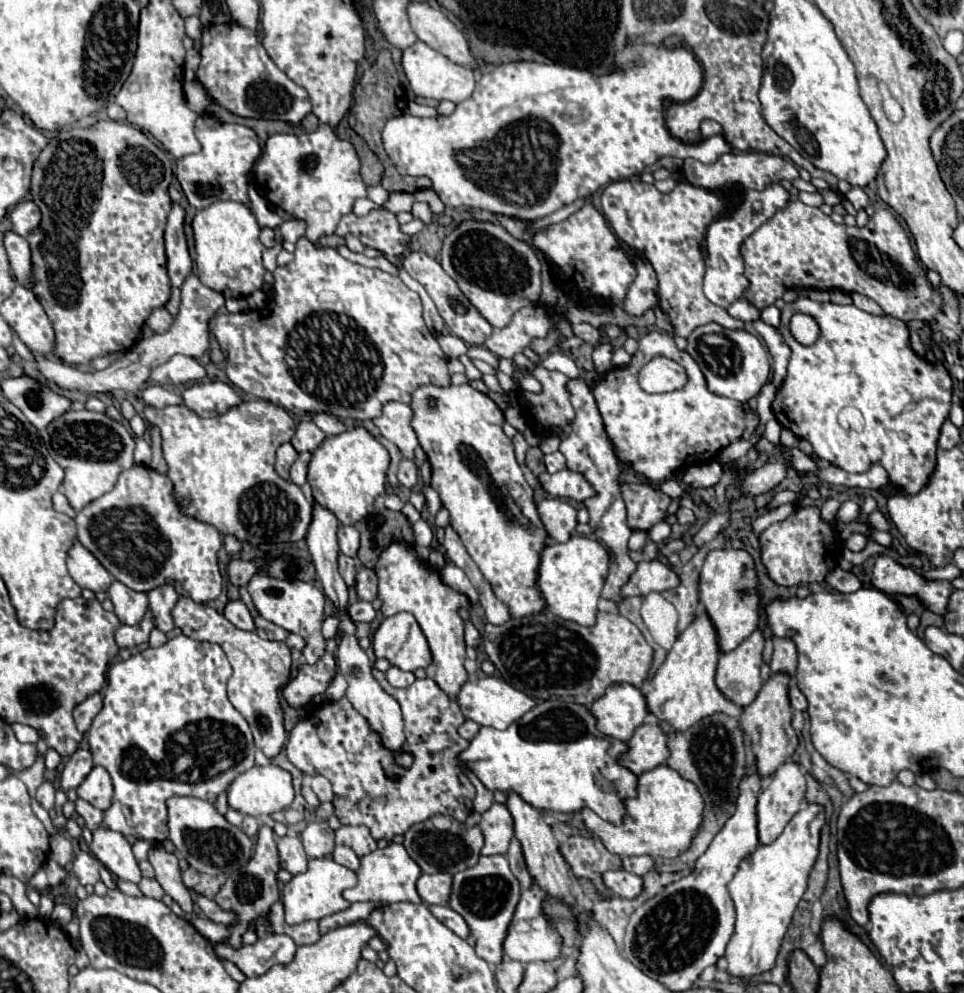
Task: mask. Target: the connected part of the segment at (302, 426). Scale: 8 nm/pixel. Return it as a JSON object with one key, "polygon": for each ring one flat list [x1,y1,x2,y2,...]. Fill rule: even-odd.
{"polygon":[[302,421,296,427,296,435,292,437,292,447,302,453,302,451,314,451,322,441,324,441,324,433,312,423,312,421]]}

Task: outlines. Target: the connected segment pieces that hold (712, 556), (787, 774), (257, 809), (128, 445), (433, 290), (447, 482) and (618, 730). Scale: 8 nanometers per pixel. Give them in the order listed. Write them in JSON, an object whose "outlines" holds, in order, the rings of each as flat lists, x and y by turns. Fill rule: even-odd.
{"outlines":[[[716,549,710,551,698,583,698,599,706,609,706,615,710,617,716,635,718,635,718,647,722,653,728,653,736,649,754,629,758,627,758,587,754,577,754,561,752,557,742,549]],[[788,761,774,773,770,785,766,789,762,789,762,793,758,795,758,805,756,805,760,845,768,845,768,843,772,843,772,841,776,841,780,837,786,823,800,811,804,791,806,791,806,777,804,777,804,773,800,771,800,767,796,763]],[[254,765,246,773,238,775,228,787,228,807,244,815,272,815,286,809,294,799,294,789,290,785,290,773,276,765]],[[88,409,68,411,48,425,48,435,48,451,66,473,62,481,64,495,76,511,114,489,118,475,134,465,134,435,124,423,118,423,102,413,92,413]],[[412,251,412,253,402,257,402,265,410,273,410,277,416,279,426,289,426,293,432,297,432,301,436,303,436,307,438,307,440,315,444,317,448,329,454,335,458,335,464,343,470,343,470,345,482,345,486,341,486,337,490,337,492,325,478,313,478,309,474,309,474,305,470,305,470,301,458,289,458,283,442,269,442,265,434,257,430,257,428,253]],[[470,385,418,387,414,391,410,407,414,411,412,429,432,465,432,489,438,491,442,505,450,511,450,525,458,531,466,551,480,567,484,579,492,585,494,595,510,607,512,617,524,617,532,615,534,611,544,611,544,599,540,597,534,583,546,531,536,513,536,505,532,499,534,491,526,483,522,469,514,457,512,441,502,431,504,415,500,407,488,395,472,389],[428,397,436,399,434,407,428,407]],[[628,683,610,685,604,695,590,705,598,729,618,741,628,741,648,715,646,699,640,689]]]}

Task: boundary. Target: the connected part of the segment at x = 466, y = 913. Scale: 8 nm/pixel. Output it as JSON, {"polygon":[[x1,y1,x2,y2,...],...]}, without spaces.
{"polygon":[[504,855,480,857,478,865,456,873,452,881,450,907,464,917,470,927,470,933,476,937,476,953,484,961,496,965,502,961,502,941,506,937,506,929,514,915,514,909,520,899,520,887,516,877,510,873,508,861]]}

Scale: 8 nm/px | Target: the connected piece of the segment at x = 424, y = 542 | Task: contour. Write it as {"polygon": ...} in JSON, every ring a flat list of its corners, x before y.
{"polygon":[[424,519,412,523,412,531,416,535,416,545,422,545,422,547,430,547,432,545,434,533,432,533,432,527]]}

